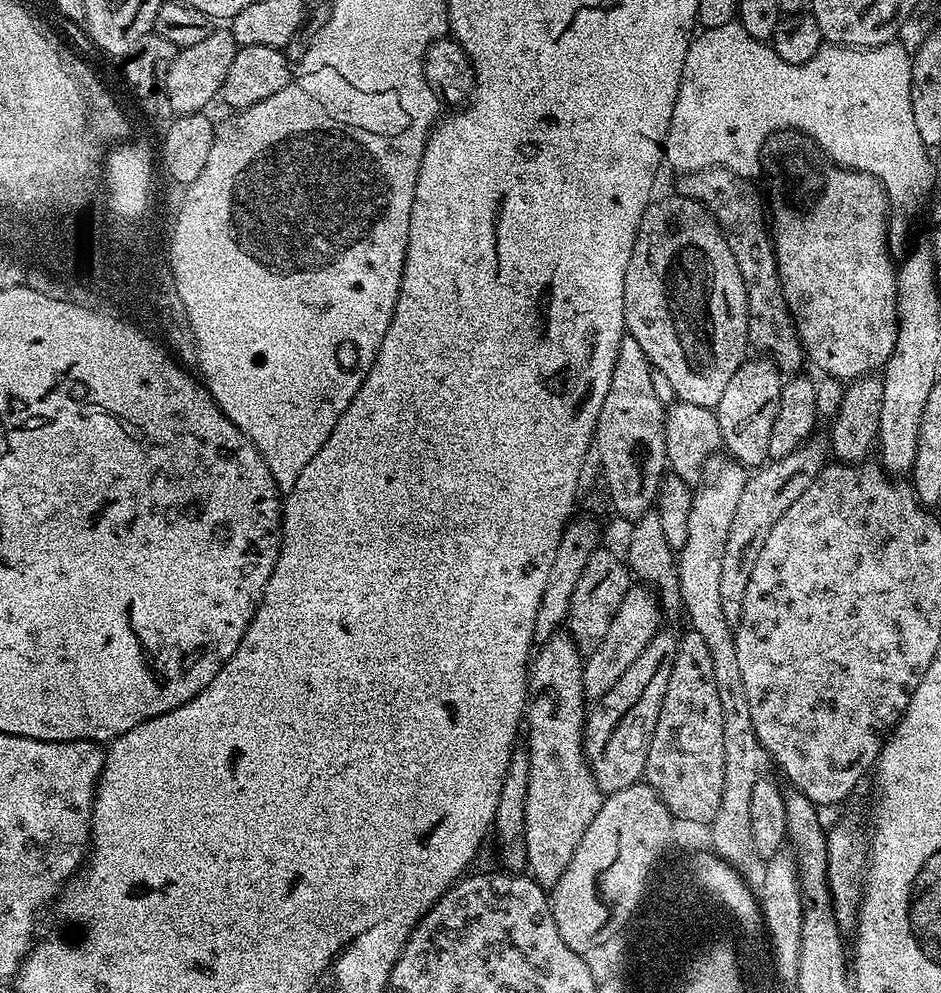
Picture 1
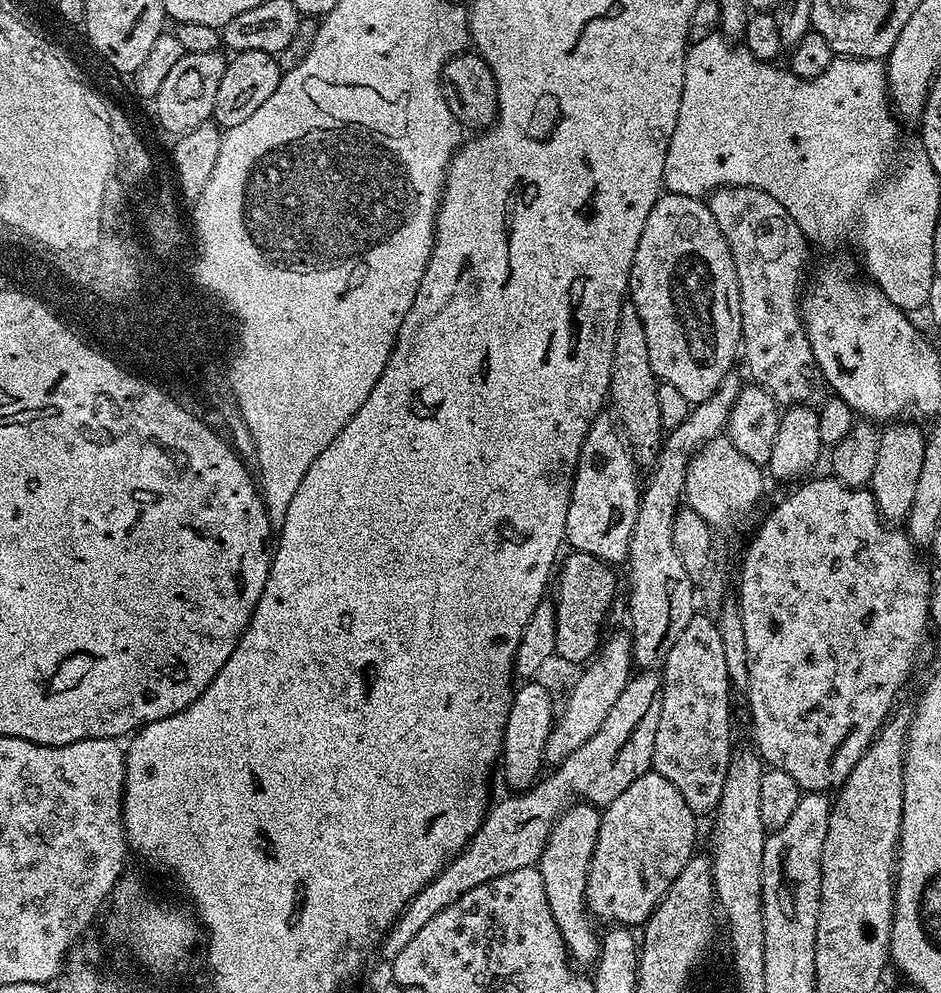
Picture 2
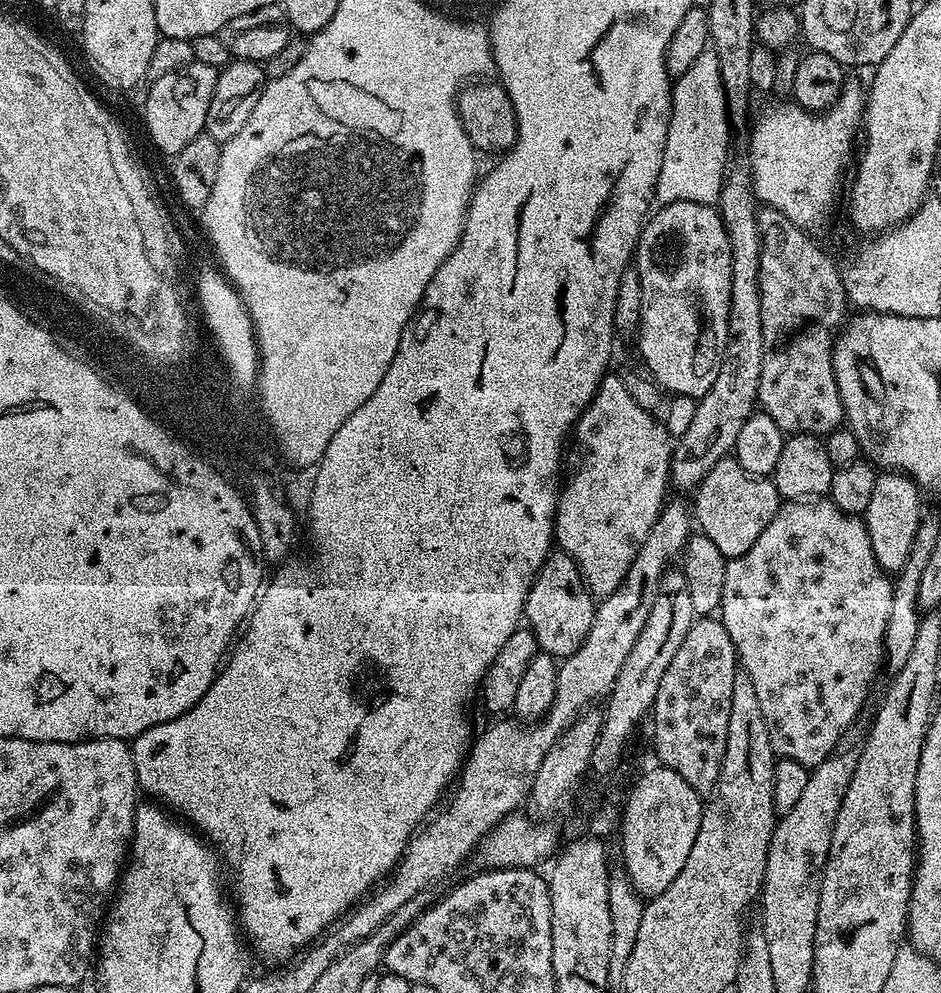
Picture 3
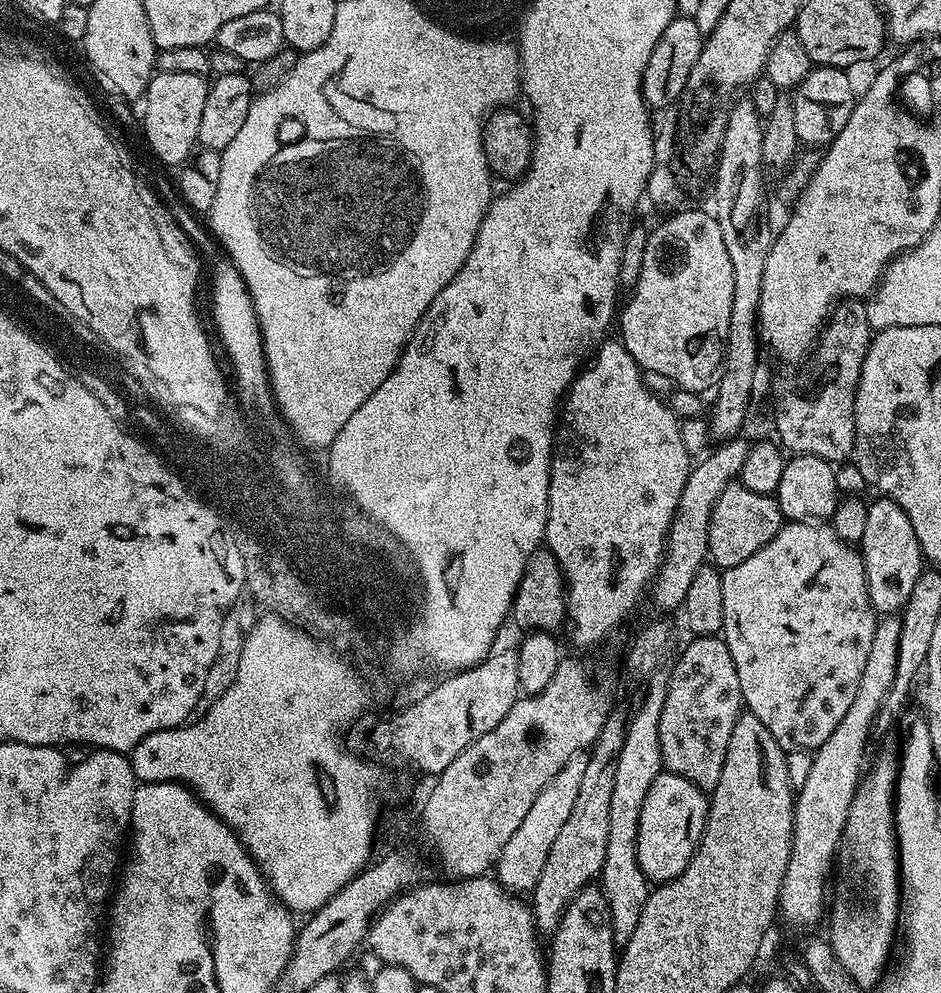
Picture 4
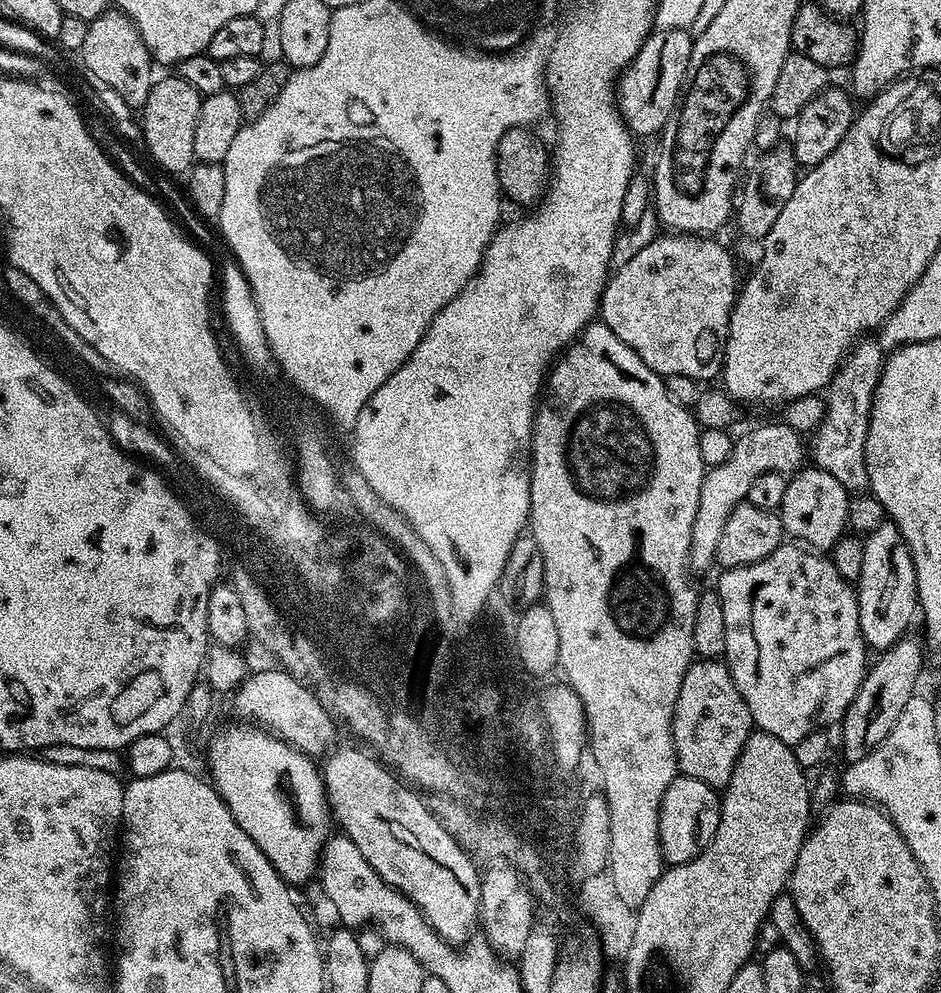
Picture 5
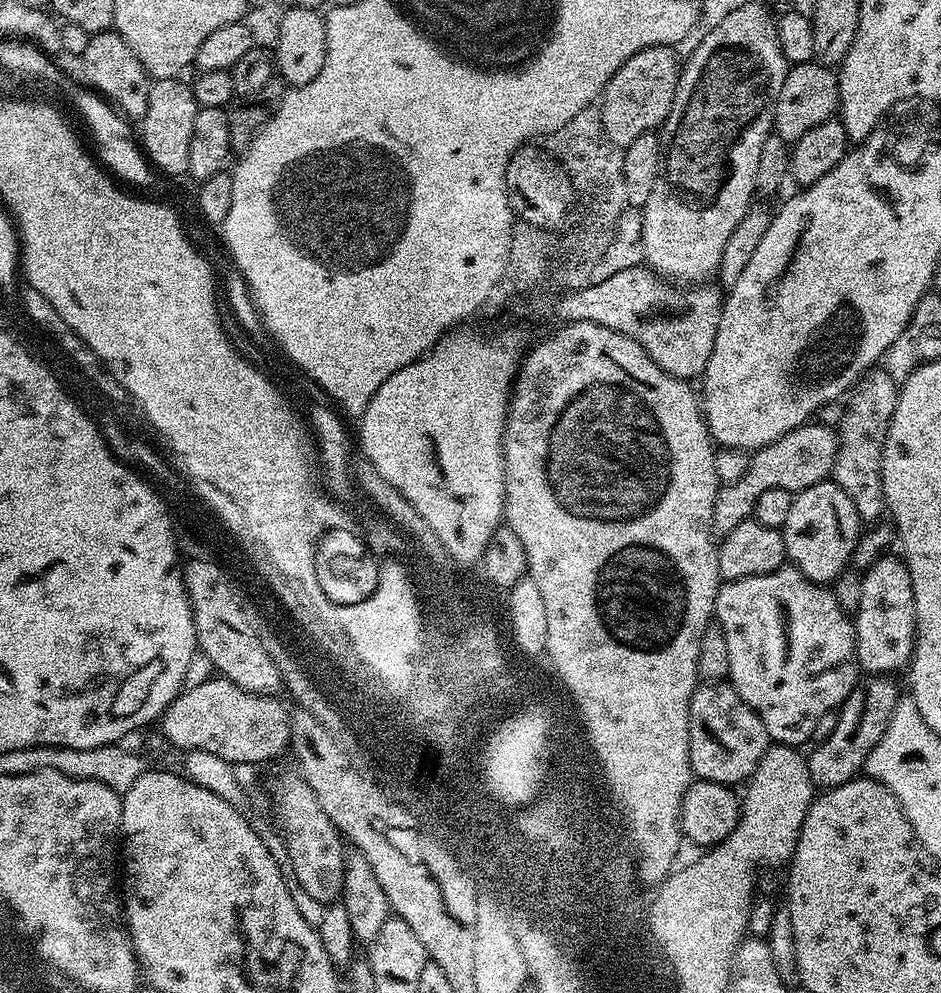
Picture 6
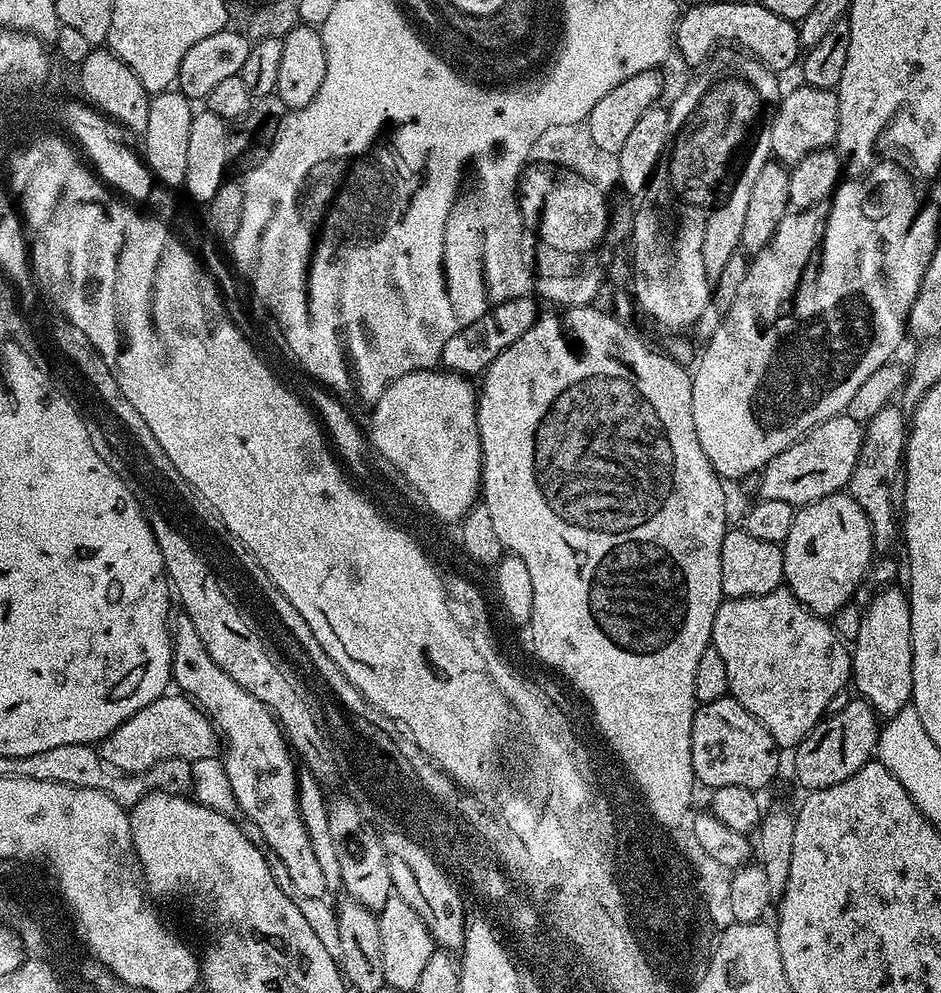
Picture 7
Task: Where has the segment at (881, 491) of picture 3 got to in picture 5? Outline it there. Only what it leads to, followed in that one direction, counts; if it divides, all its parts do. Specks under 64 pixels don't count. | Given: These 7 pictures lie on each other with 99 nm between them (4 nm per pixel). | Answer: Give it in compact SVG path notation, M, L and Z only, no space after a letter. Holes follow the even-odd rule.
M879 524L863 537L862 574L856 588L860 607L860 629L865 645L877 653L885 652L909 631L912 619L918 616L916 571L910 550L895 524Z

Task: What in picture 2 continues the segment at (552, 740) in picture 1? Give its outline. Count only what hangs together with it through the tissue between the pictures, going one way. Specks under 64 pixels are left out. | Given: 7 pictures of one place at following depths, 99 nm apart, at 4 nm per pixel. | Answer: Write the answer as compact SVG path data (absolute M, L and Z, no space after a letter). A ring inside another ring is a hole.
M576 802L565 807L557 815L538 865L542 874L542 886L546 886L546 902L550 902L550 914L554 914L554 922L568 948L568 955L577 965L595 965L600 954L601 937L598 932L596 936L592 929L594 920L586 911L584 895L588 867L592 865L592 855L598 842L601 815L599 807L587 802Z

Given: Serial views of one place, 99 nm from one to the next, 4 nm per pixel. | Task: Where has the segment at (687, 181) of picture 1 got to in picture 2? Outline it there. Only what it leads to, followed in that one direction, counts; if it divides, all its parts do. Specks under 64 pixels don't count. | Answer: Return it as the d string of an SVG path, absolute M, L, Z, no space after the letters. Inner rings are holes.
M725 186L716 189L706 200L718 230L728 239L730 254L740 283L740 335L742 337L742 364L748 367L751 379L776 399L781 406L807 404L815 401L816 391L822 388L820 367L816 365L814 350L810 350L808 335L804 333L804 319L800 317L804 271L808 268L809 240L804 237L798 222L786 214L786 206L778 198L770 198L757 188Z

